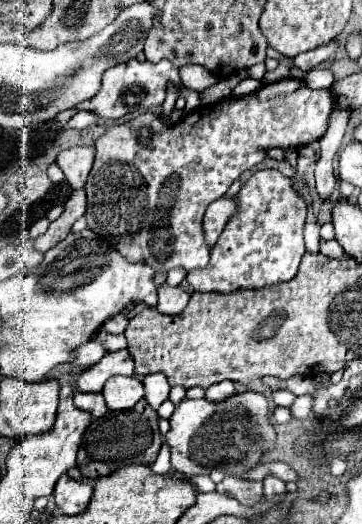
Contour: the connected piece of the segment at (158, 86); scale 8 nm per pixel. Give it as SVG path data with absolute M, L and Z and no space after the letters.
M132 59L130 63L122 63L122 65L108 69L102 75L100 91L92 99L78 103L76 109L78 111L90 111L90 113L96 113L98 117L106 117L106 119L120 119L126 113L146 111L150 107L162 105L170 81L178 86L181 96L188 102L188 114L196 111L200 107L199 93L186 88L181 83L178 67L174 67L168 59L162 59L160 63L150 63L150 61L140 63L138 59Z

